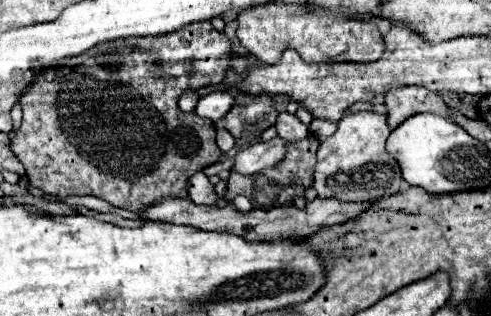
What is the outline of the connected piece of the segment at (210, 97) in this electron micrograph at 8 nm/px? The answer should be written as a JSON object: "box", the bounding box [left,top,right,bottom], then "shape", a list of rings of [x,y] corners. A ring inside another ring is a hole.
{"box":[195,90,233,122],"shape":[[[215,90],[215,92],[209,92],[207,96],[199,98],[195,112],[201,118],[217,122],[231,110],[231,106],[233,106],[233,96],[225,90]]]}

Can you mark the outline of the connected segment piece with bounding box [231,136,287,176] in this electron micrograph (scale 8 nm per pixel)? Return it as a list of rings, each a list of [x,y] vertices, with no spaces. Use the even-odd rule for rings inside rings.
[[[273,138],[269,142],[255,142],[253,146],[247,146],[243,150],[239,150],[235,154],[235,164],[233,164],[233,172],[239,172],[243,176],[251,176],[251,174],[259,174],[261,170],[275,166],[283,156],[285,156],[285,140],[283,138]]]

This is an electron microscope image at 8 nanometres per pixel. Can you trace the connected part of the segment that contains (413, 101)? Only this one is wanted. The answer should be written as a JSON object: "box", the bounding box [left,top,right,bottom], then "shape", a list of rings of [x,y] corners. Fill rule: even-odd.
{"box":[385,86,453,128],"shape":[[[423,86],[393,88],[385,96],[385,104],[387,104],[387,116],[389,116],[391,128],[397,128],[409,116],[421,114],[421,112],[439,114],[453,120],[451,108],[443,102],[443,98],[439,94],[433,94],[431,90],[425,90]]]}

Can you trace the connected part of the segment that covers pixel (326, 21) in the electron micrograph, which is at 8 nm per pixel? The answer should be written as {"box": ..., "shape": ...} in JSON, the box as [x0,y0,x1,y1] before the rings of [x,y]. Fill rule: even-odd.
{"box":[237,2,383,62],"shape":[[[277,2],[243,10],[237,16],[237,38],[247,48],[247,52],[257,56],[261,62],[275,62],[285,48],[297,50],[297,54],[305,62],[373,62],[383,54],[383,38],[375,22],[361,18],[331,18],[317,10],[311,10],[307,4],[293,2]]]}

